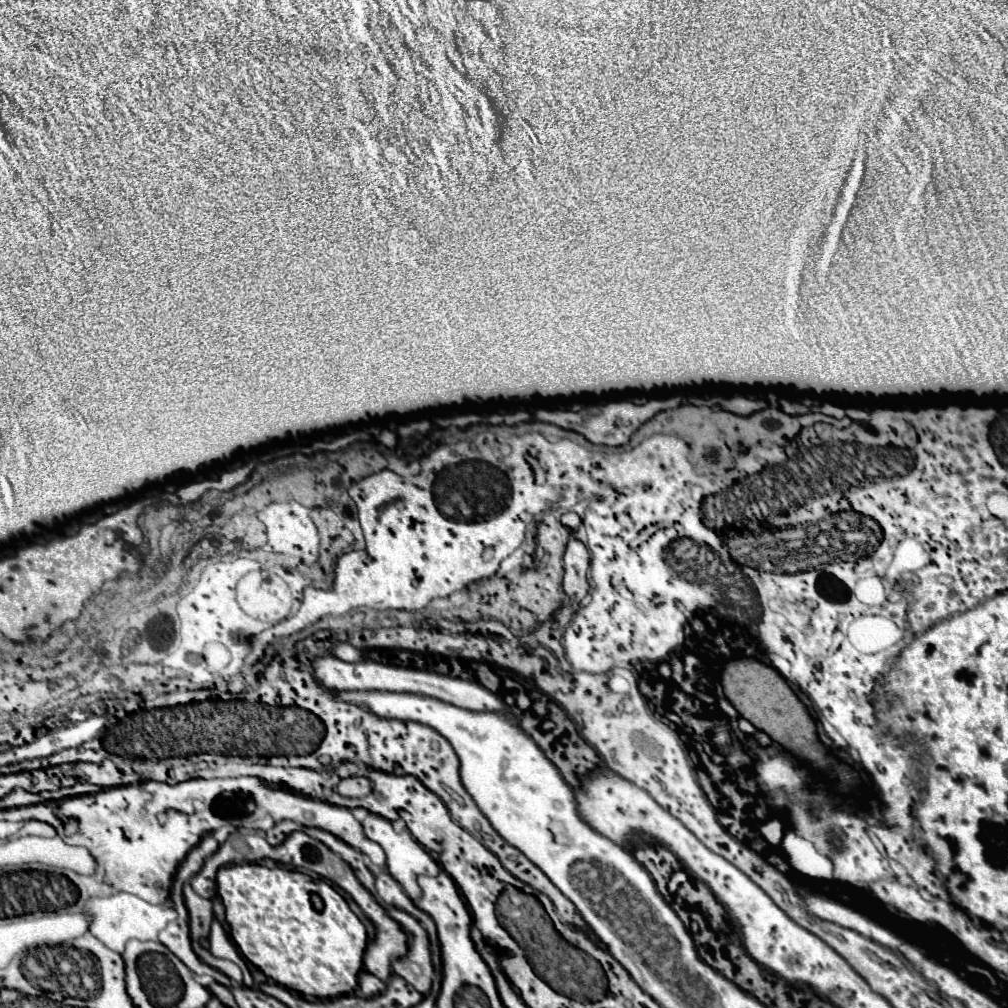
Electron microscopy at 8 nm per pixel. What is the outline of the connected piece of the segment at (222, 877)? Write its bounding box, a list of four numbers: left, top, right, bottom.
[217,865,367,999]

